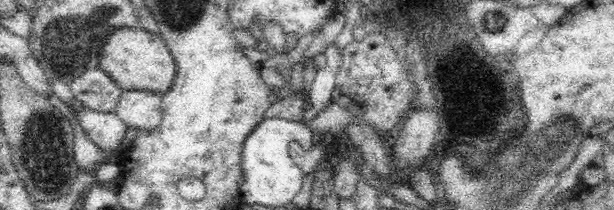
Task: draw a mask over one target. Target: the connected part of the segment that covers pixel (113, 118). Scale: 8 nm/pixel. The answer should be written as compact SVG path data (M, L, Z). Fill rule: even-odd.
M82 107L75 113L78 125L104 152L114 152L122 145L127 125L115 114L92 111Z

